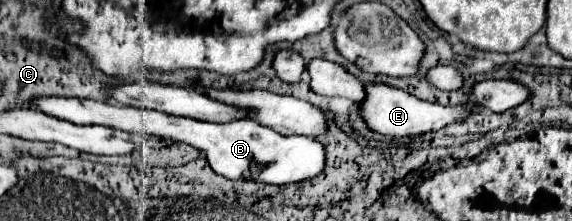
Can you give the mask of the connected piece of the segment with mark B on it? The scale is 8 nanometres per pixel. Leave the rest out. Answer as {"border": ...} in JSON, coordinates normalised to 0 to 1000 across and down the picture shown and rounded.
{"border":[[[58,439],[51,448],[47,484],[93,520],[100,538],[128,548],[135,566],[184,566],[226,602],[257,602],[295,638],[330,647],[348,683],[358,683],[369,765],[397,810],[432,810],[432,819],[498,837],[498,828],[523,828],[544,810],[558,792],[568,756],[568,665],[554,629],[533,611],[502,620],[470,575],[449,566],[439,538],[365,557],[330,529],[306,529],[281,502],[250,502],[240,484],[219,484],[163,448],[135,448],[135,439]]]}

